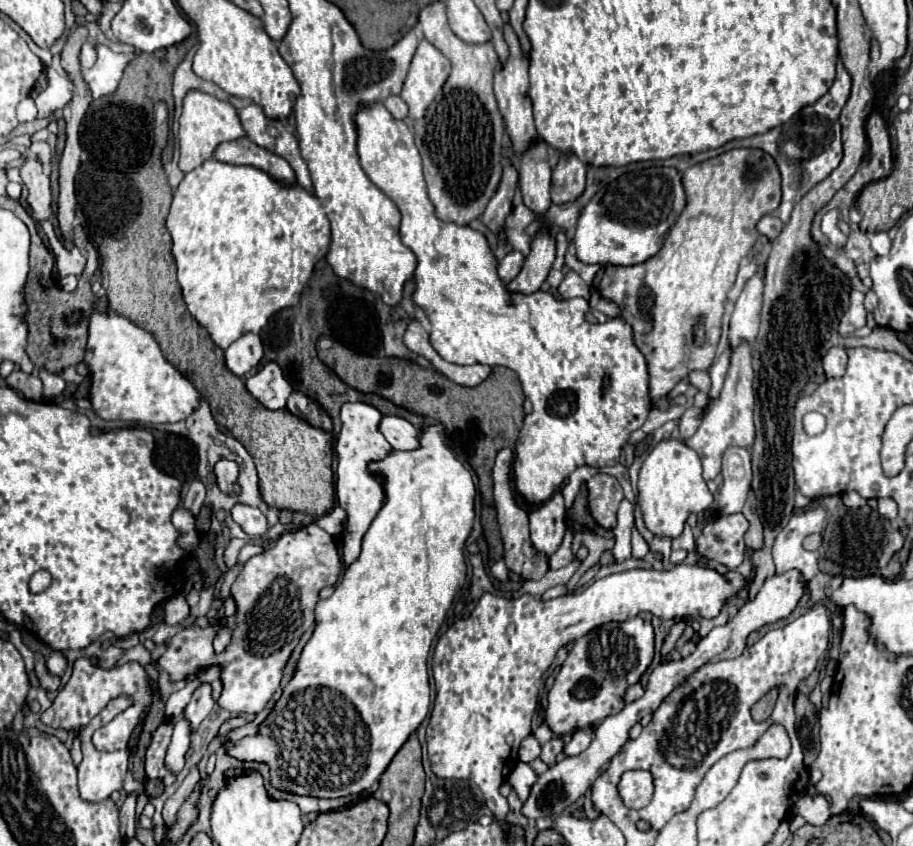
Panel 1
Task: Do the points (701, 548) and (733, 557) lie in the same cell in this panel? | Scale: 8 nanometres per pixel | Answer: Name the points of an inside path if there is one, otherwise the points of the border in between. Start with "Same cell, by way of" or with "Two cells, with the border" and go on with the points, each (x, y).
Same cell, by way of (731, 559)

